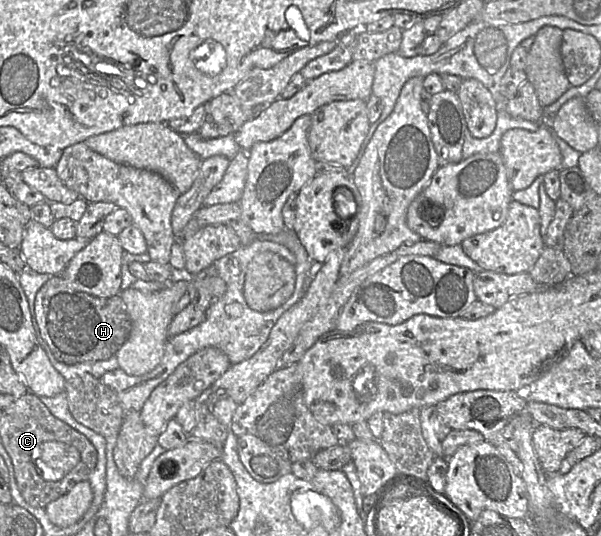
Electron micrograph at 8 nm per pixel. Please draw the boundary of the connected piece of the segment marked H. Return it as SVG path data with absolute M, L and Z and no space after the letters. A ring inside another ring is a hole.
M54 276L37 292L33 320L55 359L67 365L109 359L125 344L132 330L131 317L120 295L95 297L76 290L63 276Z

